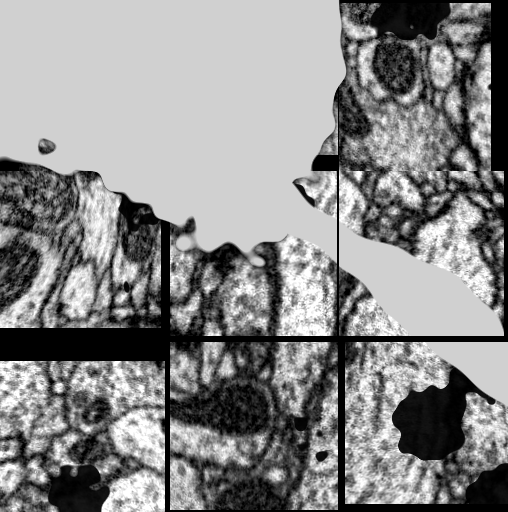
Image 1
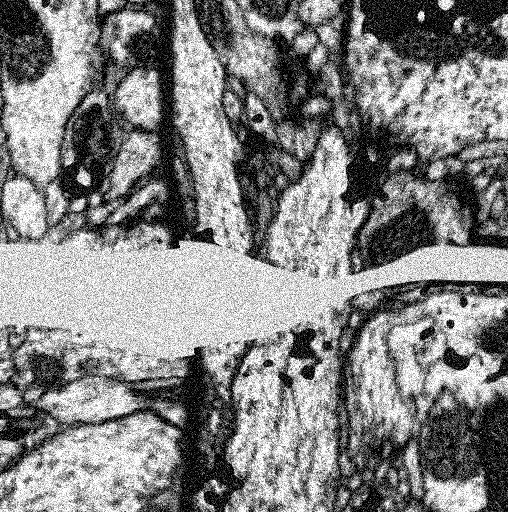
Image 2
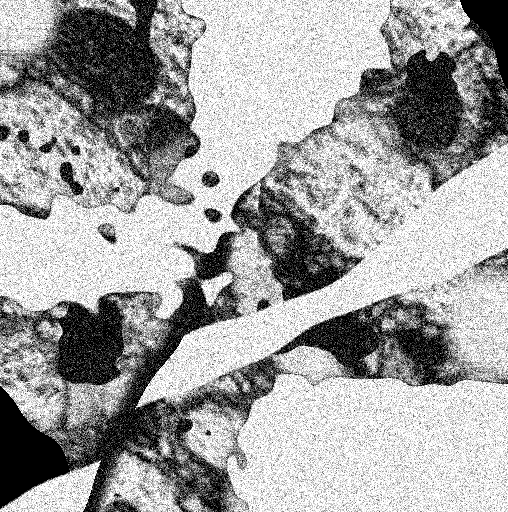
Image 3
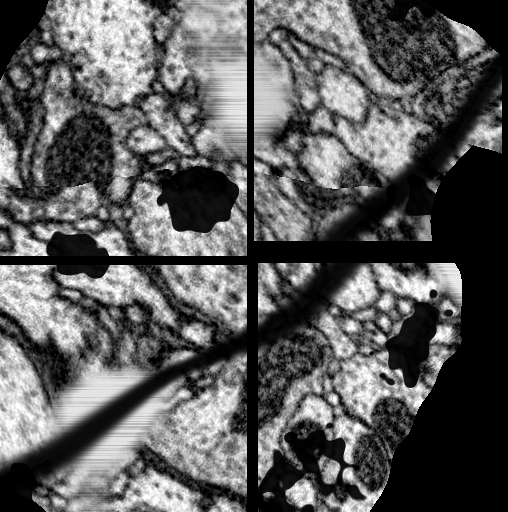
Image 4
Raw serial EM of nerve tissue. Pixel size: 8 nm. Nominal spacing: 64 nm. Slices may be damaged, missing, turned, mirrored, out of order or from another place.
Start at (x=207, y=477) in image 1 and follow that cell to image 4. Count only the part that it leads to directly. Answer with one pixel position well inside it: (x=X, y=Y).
(x=143, y=140)

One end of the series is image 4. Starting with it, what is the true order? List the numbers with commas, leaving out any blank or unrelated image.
4, 1, 2, 3

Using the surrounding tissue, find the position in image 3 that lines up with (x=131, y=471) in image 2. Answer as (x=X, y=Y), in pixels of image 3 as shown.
(x=94, y=155)

